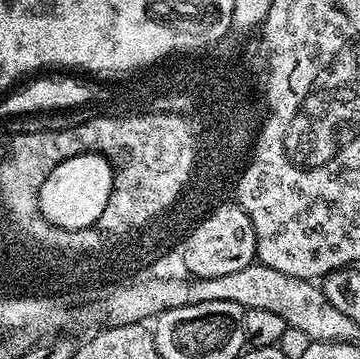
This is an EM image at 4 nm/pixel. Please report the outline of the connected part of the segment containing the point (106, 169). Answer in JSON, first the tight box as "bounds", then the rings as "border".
{"bounds":[38,150,114,231],"border":[[[94,150],[81,151],[77,156],[68,157],[52,170],[48,178],[44,179],[44,184],[38,188],[38,208],[52,226],[62,227],[66,231],[89,230],[94,223],[103,219],[102,211],[108,202],[114,172],[113,163]]]}

